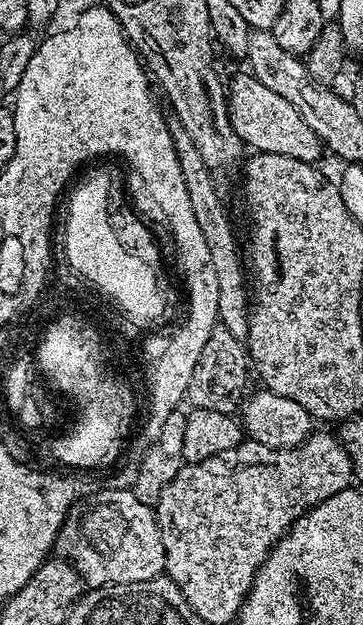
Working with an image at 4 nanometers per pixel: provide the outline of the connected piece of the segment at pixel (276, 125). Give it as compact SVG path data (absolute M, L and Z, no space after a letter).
M251 74L237 76L227 84L227 99L229 101L229 121L235 126L235 134L254 153L284 154L286 158L297 158L299 162L313 164L323 153L323 145L315 130L303 122L299 110L287 102L275 90L263 86Z

